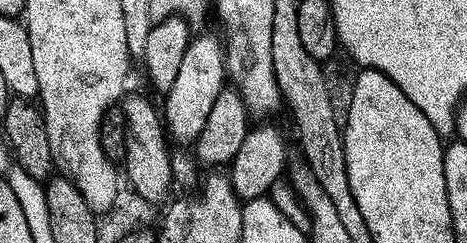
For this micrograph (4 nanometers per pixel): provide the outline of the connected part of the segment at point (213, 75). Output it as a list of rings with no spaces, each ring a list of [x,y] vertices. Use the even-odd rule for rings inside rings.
[[[205,34],[202,38],[194,37],[183,56],[183,64],[175,75],[175,84],[171,84],[171,88],[164,95],[163,121],[172,141],[174,138],[177,144],[196,143],[203,132],[203,124],[207,124],[207,116],[215,104],[215,96],[219,96],[226,82],[225,47],[222,39],[213,34]]]

